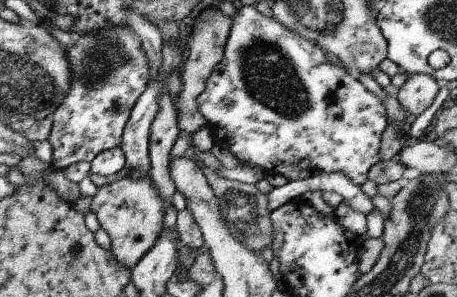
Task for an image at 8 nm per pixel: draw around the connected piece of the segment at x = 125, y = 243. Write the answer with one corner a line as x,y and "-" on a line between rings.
149,176
144,179
121,178
113,183
100,186
89,205
90,213
93,213
98,221
100,229
103,229
110,239
110,253
114,261
131,270
142,256
158,241
164,217
164,201
154,193
156,187
152,185

